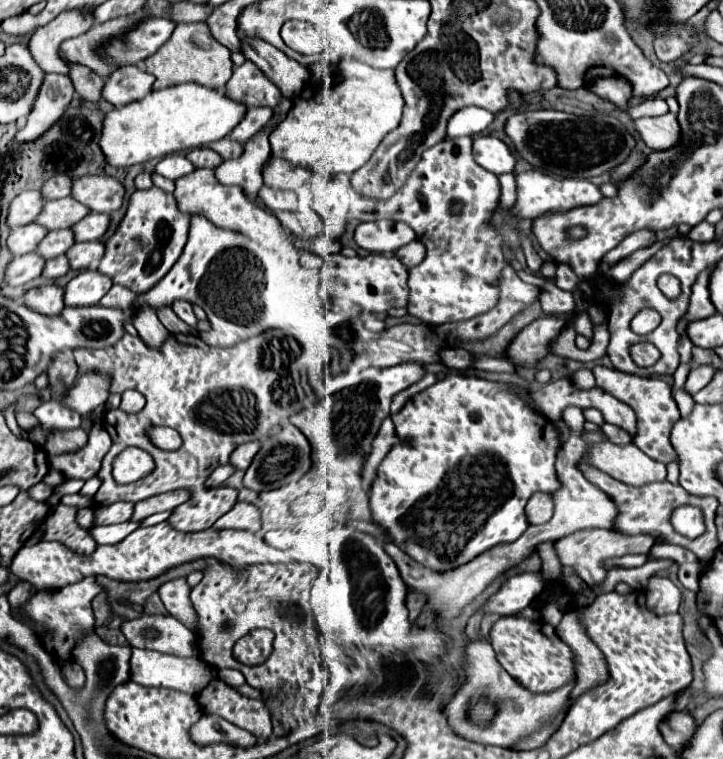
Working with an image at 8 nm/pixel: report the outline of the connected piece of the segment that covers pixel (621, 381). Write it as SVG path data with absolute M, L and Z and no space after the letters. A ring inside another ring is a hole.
M595 366L593 374L597 380L597 388L601 388L603 392L625 402L637 414L637 430L639 432L637 432L637 438L633 440L635 446L641 448L647 456L651 456L657 462L663 462L663 464L679 462L677 452L673 450L671 440L669 440L673 424L681 418L681 414L677 410L677 402L673 400L673 394L671 394L671 386L659 378L637 378L637 376L621 374L619 370L603 368L603 366Z

